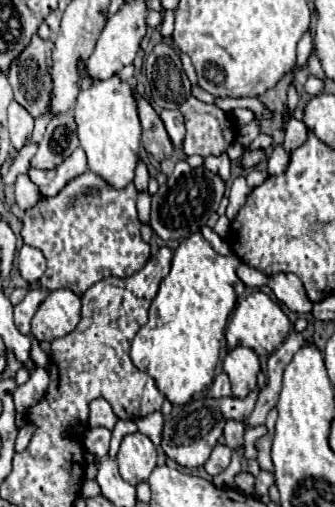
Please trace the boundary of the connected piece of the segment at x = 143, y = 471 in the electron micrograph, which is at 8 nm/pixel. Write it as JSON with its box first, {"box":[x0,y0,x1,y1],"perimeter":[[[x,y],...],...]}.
{"box":[117,433,157,485],"perimeter":[[[129,433],[123,437],[119,453],[117,453],[119,473],[121,477],[131,483],[139,485],[141,481],[147,481],[151,471],[157,465],[157,451],[149,437],[143,433]]]}

